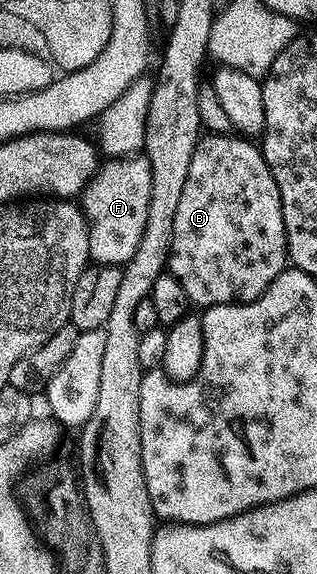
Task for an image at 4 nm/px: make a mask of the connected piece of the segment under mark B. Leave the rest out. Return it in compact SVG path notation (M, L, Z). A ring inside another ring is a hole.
M206 135L199 140L197 147L192 151L192 163L188 167L188 180L184 183L184 192L180 195L180 204L176 207L176 219L172 223L168 271L178 280L180 287L184 287L188 299L195 306L237 305L243 301L254 301L282 274L282 270L287 268L286 232L284 231L280 191L276 187L276 179L272 179L272 171L268 171L268 163L264 159L261 148L255 142L253 145L250 141L253 140L242 135Z

